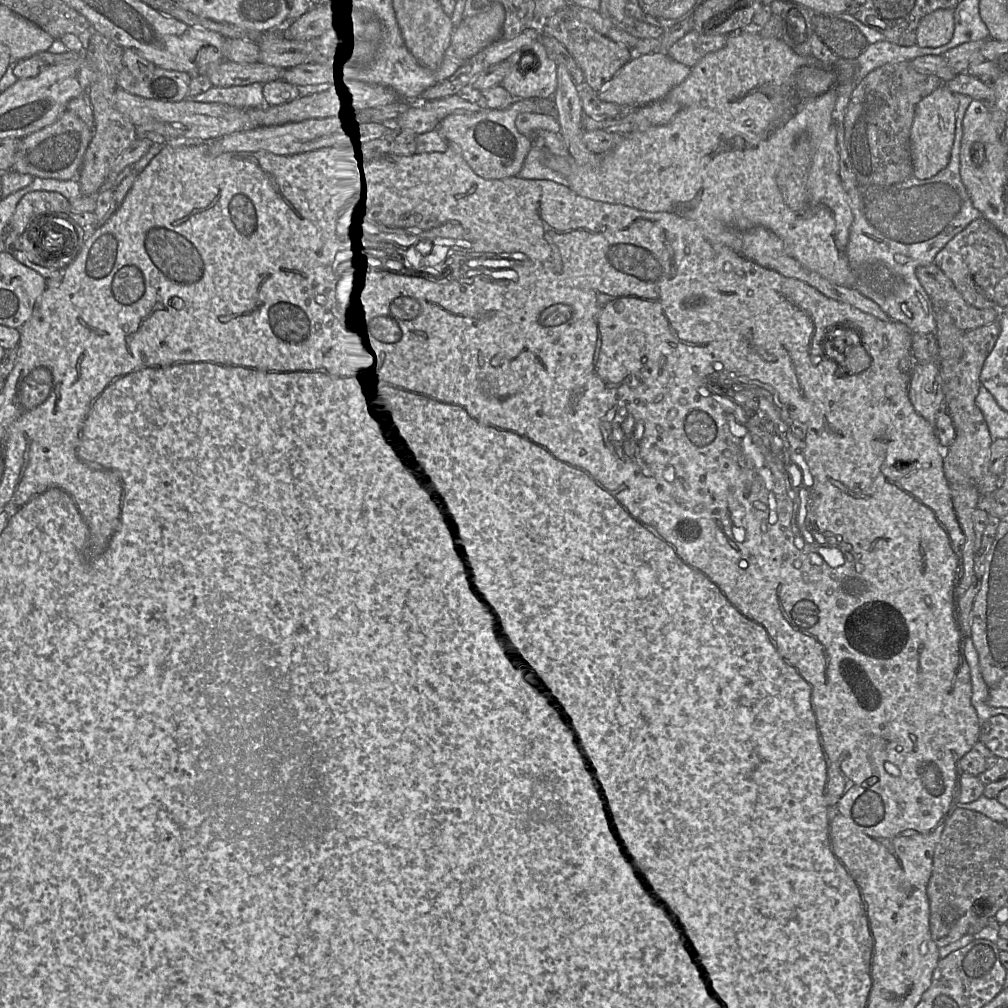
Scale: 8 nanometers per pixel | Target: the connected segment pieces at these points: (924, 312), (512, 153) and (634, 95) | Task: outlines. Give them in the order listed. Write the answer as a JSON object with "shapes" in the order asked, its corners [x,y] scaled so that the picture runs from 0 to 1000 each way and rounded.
{"shapes":[[[[947,93],[950,98],[951,105],[948,111],[948,126],[947,126],[947,137],[943,149],[942,159],[939,166],[934,169],[931,173],[926,175],[923,178],[911,178],[907,174],[901,177],[900,179],[886,183],[886,184],[851,184],[846,188],[840,189],[842,193],[842,202],[845,207],[847,214],[846,221],[843,226],[842,239],[839,246],[839,253],[842,260],[843,268],[847,274],[847,283],[846,286],[852,289],[856,294],[867,299],[872,305],[886,317],[898,321],[906,330],[925,330],[929,331],[929,317],[926,310],[926,302],[915,285],[911,276],[909,274],[909,267],[913,264],[920,264],[925,262],[930,251],[950,231],[956,228],[964,219],[968,217],[975,216],[973,210],[969,208],[962,194],[959,191],[959,188],[954,181],[952,174],[952,142],[954,138],[954,122],[957,115],[958,109],[962,104],[965,98],[959,94]]],[[[548,97],[512,98],[500,108],[479,108],[473,112],[450,112],[442,115],[434,129],[445,143],[451,144],[469,170],[480,178],[499,178],[513,175],[529,140],[517,133],[512,124],[513,115],[521,111],[551,113]]],[[[655,52],[629,55],[591,93],[597,100],[611,102],[619,108],[629,108],[662,96],[686,70],[684,65]]]]}

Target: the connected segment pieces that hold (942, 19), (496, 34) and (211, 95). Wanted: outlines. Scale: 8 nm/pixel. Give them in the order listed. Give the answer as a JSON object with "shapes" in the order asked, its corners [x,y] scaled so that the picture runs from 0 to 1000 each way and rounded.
{"shapes":[[[[930,9],[913,20],[910,45],[924,48],[936,46],[943,40],[946,29],[946,9]]],[[[491,3],[471,16],[459,18],[450,29],[446,41],[450,54],[465,59],[493,42],[497,37],[500,21],[501,9],[497,3]]],[[[255,81],[227,86],[210,84],[204,91],[186,98],[198,102],[219,102],[238,108],[248,108],[263,104],[261,83]]]]}

